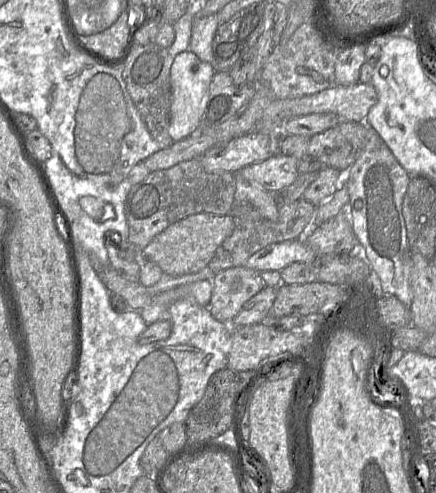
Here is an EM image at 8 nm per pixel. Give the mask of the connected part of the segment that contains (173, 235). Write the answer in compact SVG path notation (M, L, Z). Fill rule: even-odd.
M196 213L177 221L155 236L143 249L143 255L156 263L163 273L180 276L207 267L217 249L234 230L233 218L214 213Z

